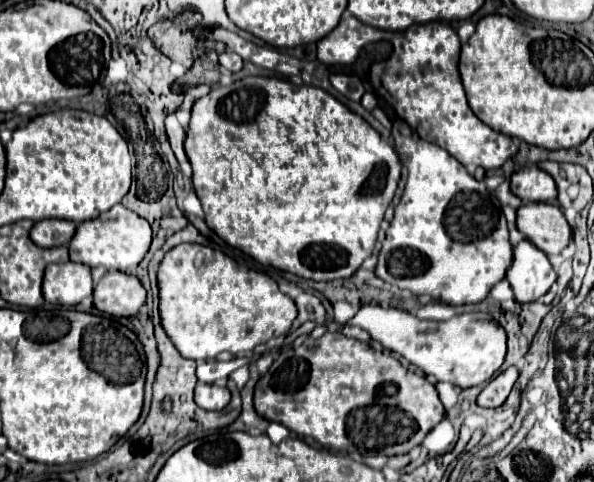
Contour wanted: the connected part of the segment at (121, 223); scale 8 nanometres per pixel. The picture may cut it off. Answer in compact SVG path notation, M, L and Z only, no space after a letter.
M116 204L106 214L100 214L94 220L86 220L78 224L76 234L70 240L70 260L92 266L93 283L98 282L110 270L122 270L126 274L136 276L134 271L146 256L150 248L150 240L152 240L150 224L144 218L140 218L136 212L128 210L126 206Z

